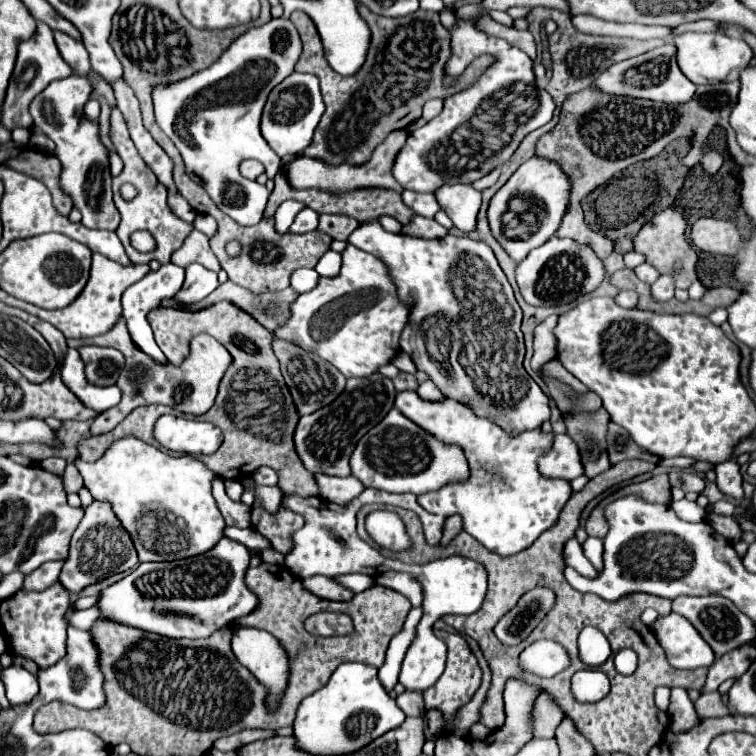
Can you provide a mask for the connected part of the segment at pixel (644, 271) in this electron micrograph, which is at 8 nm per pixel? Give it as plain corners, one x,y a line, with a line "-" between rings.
641,264
641,266
637,266
637,268
635,268
635,274
637,274
639,280
643,280
643,282
647,282
647,284
653,284
653,282
659,278
659,272
657,272
651,264

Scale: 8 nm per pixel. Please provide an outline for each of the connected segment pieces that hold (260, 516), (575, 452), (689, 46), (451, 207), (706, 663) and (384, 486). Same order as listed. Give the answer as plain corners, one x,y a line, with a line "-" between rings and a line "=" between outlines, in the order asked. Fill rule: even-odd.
283,506
275,514
269,514
267,510
253,510
253,528
263,534
275,550
279,550
279,544
293,544
291,536
295,530
303,527
304,518
=
567,434
555,436
553,448
539,458
539,470
545,476
555,476
565,480
573,480
585,472
581,464
579,448
=
685,32
675,38
677,62
681,72
693,84
717,84
723,80
735,80
753,58
753,50
743,40
733,40
715,32
=
445,184
435,192
441,208
453,220
455,228
469,234
477,226
477,214
481,208
481,192
469,184
=
671,612
659,616
651,626
657,642
667,654
667,660
675,668
709,668
715,662
711,648
703,644
699,632
683,616
=
393,408
363,440
359,440
355,452
351,454
351,472
367,488
377,488
385,492
431,492
447,482
467,478
467,460
455,446
439,444
431,434
423,432
415,422
405,418
397,408

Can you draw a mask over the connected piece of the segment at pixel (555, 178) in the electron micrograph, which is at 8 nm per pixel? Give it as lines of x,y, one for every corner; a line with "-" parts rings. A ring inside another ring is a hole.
533,156
521,164
507,184
491,198
487,210
491,232
515,262
521,262
533,248
545,244
545,240
557,232
569,206
569,192
571,180
559,164

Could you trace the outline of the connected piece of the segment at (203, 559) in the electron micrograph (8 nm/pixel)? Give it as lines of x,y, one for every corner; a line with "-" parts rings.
221,538
211,550
175,562
145,562
129,576
103,590
99,608
103,616
155,632
167,638
207,638
219,628
251,614
259,598
245,584
249,550
229,538

